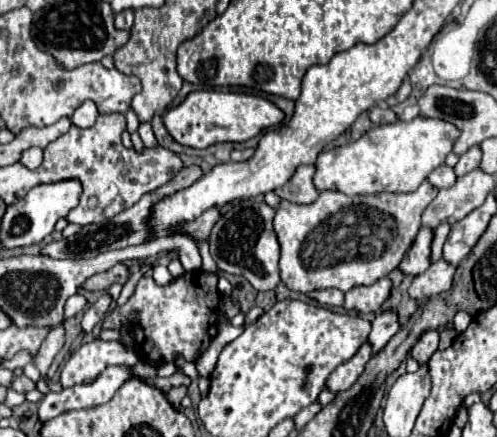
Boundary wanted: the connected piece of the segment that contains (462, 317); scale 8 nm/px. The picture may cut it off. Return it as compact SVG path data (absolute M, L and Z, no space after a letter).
M459 311L453 319L454 329L457 331L458 334L461 334L465 331L465 329L467 329L471 321L472 318L468 313Z

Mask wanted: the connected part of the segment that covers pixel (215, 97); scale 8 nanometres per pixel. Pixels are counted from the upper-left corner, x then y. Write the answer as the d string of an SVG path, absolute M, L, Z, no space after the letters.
M193 91L187 95L187 99L165 111L163 123L171 137L187 147L193 149L205 149L215 143L231 141L231 143L243 143L255 135L259 135L263 129L269 129L273 125L279 125L285 119L283 111L269 103L263 97L247 95L247 93L235 93L235 91Z

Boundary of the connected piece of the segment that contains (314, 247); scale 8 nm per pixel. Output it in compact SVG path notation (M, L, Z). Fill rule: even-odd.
M423 181L417 191L411 193L375 193L375 195L355 195L349 197L339 191L321 191L319 199L309 205L297 205L291 201L281 201L275 213L275 233L281 245L281 281L301 293L311 293L315 289L337 287L349 291L359 285L371 285L377 279L389 275L401 263L405 251L411 247L417 231L421 229L421 213L435 199L437 189ZM387 217L393 217L395 227L387 225Z

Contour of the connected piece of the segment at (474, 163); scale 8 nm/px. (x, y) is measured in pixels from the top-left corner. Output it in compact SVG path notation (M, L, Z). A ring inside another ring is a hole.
M471 147L467 153L463 153L463 155L459 157L459 161L457 161L457 165L453 167L453 171L455 171L457 177L461 177L461 175L477 169L479 163L481 163L481 149L479 149L479 147Z

